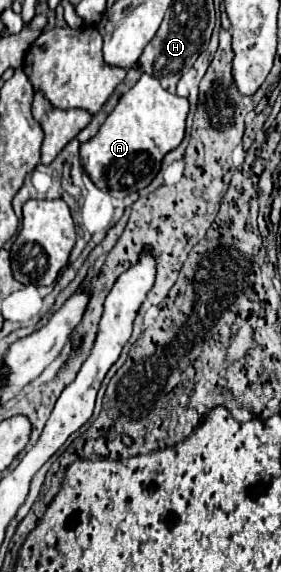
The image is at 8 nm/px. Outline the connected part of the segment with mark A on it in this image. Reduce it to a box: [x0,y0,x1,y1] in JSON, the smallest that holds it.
[81,75,189,199]

